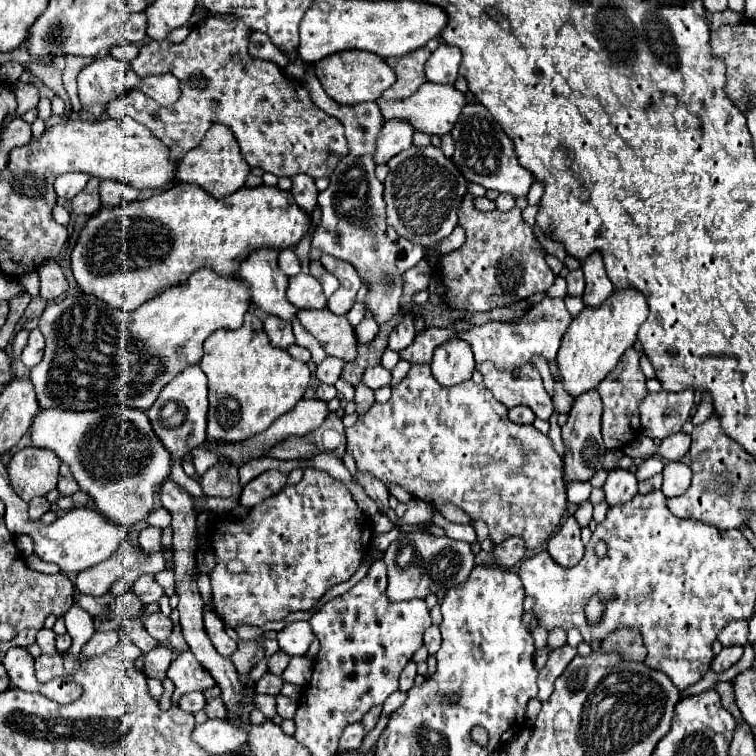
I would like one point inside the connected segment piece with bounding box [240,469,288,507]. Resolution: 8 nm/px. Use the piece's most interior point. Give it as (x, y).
(270, 482)

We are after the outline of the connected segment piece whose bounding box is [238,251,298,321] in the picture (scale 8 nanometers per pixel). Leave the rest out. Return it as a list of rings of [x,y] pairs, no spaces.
[[[256,251],[256,255],[248,255],[238,273],[250,285],[252,303],[258,309],[266,315],[292,321],[298,309],[286,299],[288,275],[284,275],[278,267],[278,253],[280,251]]]

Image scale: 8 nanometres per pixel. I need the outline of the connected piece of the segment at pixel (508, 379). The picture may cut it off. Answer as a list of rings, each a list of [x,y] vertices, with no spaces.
[[[476,363],[484,375],[486,389],[506,407],[528,405],[540,419],[550,419],[554,409],[548,393],[542,387],[542,377],[536,367],[520,367],[520,371],[500,371],[492,363]]]

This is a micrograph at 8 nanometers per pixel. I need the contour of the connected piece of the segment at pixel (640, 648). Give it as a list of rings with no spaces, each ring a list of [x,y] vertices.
[[[628,627],[620,629],[620,631],[612,631],[612,635],[608,635],[600,647],[604,651],[620,651],[626,659],[630,661],[644,661],[646,659],[646,651],[644,651],[644,641],[640,639],[638,631],[632,631]]]

